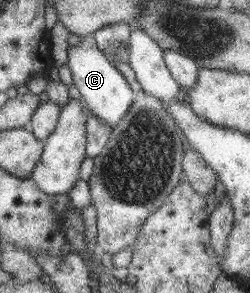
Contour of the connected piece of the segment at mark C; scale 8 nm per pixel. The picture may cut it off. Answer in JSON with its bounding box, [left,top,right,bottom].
[65,38,134,127]

